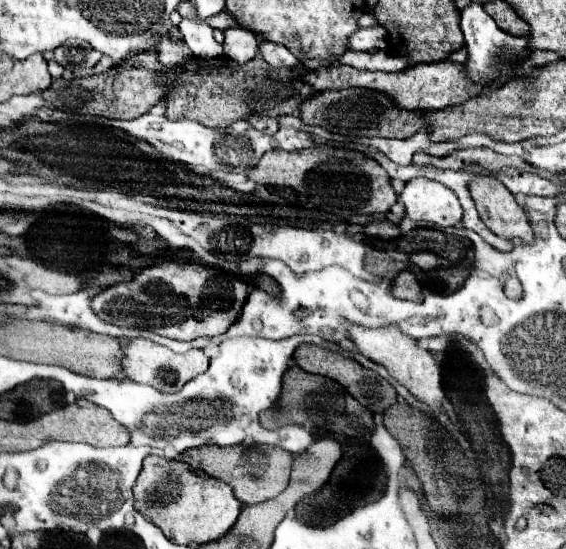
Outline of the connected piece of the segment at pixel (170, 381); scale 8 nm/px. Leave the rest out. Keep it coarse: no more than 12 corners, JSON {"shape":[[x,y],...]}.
{"shape":[[149,339],[123,343],[123,375],[177,393],[207,371],[201,349],[179,355]]}

